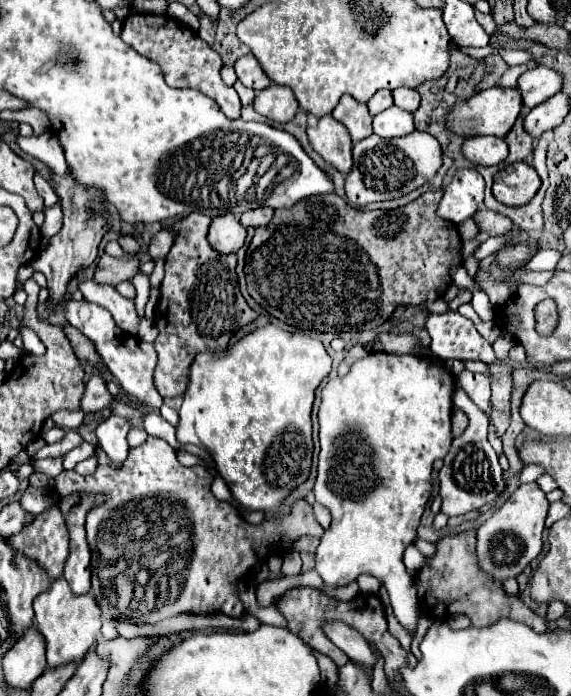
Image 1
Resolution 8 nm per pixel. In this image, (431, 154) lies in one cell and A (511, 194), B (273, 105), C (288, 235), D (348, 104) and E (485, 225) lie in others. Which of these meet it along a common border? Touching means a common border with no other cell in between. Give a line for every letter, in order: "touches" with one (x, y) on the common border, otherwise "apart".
A: apart
B: apart
C: touches (354, 206)
D: touches (363, 138)
E: apart

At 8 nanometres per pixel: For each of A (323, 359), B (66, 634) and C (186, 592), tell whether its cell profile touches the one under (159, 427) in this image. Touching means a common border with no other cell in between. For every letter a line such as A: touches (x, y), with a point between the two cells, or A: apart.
A: touches (176, 436)
B: apart
C: touches (163, 439)

